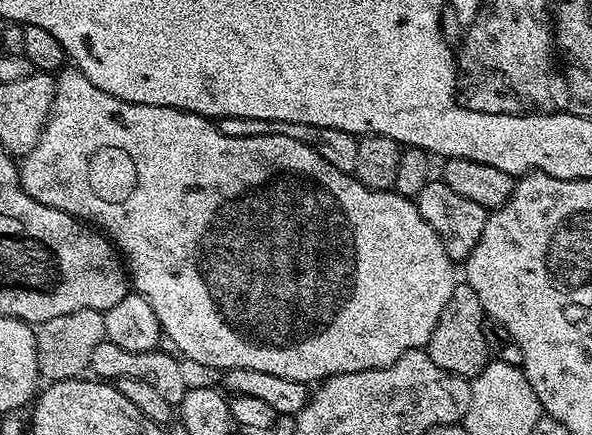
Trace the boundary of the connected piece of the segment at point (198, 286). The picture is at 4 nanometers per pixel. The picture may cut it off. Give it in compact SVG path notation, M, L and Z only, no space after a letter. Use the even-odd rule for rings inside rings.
M74 66L64 67L58 73L55 82L55 101L51 107L51 116L47 120L47 125L37 142L37 146L33 146L33 150L29 155L22 157L19 181L23 183L23 188L29 195L37 198L37 202L62 212L68 212L75 219L84 221L106 234L111 243L115 245L120 257L125 261L125 268L129 273L129 280L133 285L134 291L138 295L144 296L149 302L149 306L153 306L153 314L157 314L157 322L162 335L166 339L168 336L175 343L173 345L174 351L210 370L217 370L217 368L219 368L218 370L229 368L262 370L264 374L277 374L280 378L289 378L293 382L301 382L311 386L316 382L326 380L328 376L349 374L350 372L360 372L361 370L388 368L390 364L395 364L397 358L401 358L406 352L426 349L428 342L431 340L433 330L437 326L437 318L441 318L441 310L445 310L445 302L449 302L449 298L453 294L457 283L455 272L451 269L454 268L453 261L449 258L449 254L445 254L445 246L441 246L441 238L437 238L437 234L433 234L433 226L429 226L429 222L425 222L425 218L421 218L414 199L400 196L394 190L378 192L372 188L366 188L360 180L355 179L352 173L337 170L337 166L329 166L329 162L325 162L325 158L321 158L321 154L317 154L317 150L305 146L305 142L297 142L297 138L285 138L281 134L269 134L268 136L258 136L257 138L229 138L225 134L221 134L218 123L212 122L208 117L185 112L182 108L125 102L113 94L105 94L105 90L97 90L97 86L93 86L93 82L89 82L89 78L85 78L85 74L81 74L78 68Z

